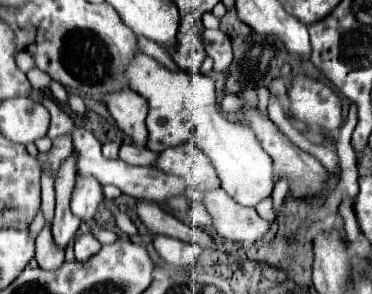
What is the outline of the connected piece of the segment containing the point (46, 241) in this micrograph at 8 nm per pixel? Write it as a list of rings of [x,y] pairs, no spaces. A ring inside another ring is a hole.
[[[45,225],[37,237],[37,251],[35,259],[39,261],[39,267],[45,271],[55,271],[63,265],[63,251],[53,247],[53,237],[51,237],[51,227]]]

